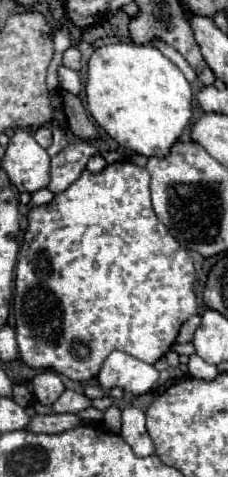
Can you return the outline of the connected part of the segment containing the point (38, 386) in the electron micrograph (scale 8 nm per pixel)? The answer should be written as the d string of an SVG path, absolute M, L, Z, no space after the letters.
M49 371L35 375L31 383L33 383L33 393L41 405L53 405L59 399L59 395L65 391L59 375Z

